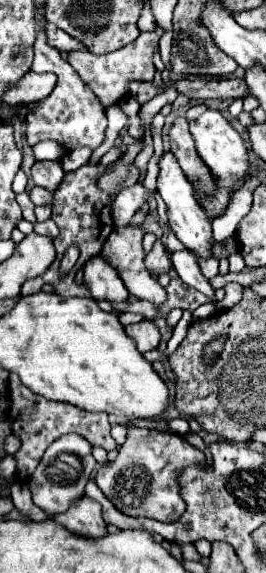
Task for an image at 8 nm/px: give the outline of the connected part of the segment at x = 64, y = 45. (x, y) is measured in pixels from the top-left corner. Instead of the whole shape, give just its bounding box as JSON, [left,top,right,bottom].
[47,23,87,53]

